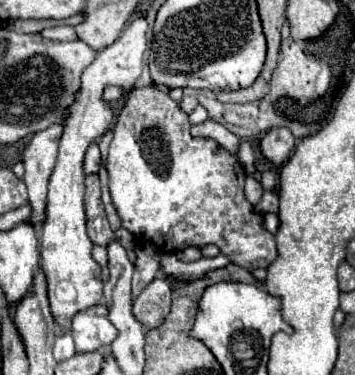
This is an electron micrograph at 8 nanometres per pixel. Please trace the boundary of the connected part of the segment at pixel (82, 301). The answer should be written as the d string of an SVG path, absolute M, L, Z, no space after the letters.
M144 17L134 19L120 35L120 39L102 49L96 59L84 69L80 79L80 89L76 99L68 109L64 121L64 133L60 137L60 149L56 167L48 183L48 205L46 217L40 229L40 253L42 269L48 279L48 299L54 321L62 331L72 329L72 317L80 311L86 311L102 303L102 279L100 265L92 259L92 241L86 235L86 217L84 217L84 153L90 143L98 141L114 123L114 113L110 105L102 99L102 93L110 85L120 85L130 91L136 79L142 73L142 55L146 51L146 29L148 23Z

